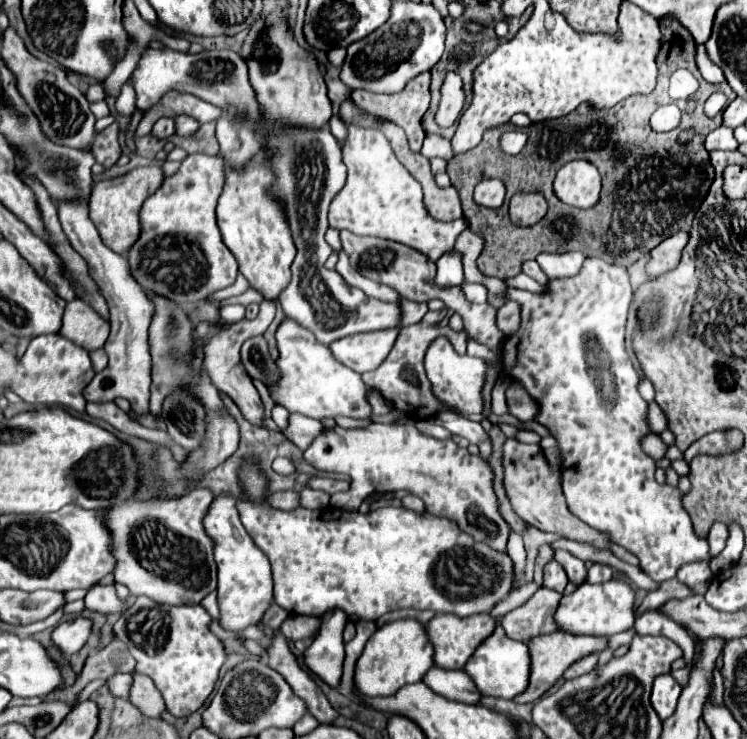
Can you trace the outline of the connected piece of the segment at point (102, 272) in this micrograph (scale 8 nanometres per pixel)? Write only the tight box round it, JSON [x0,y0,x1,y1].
[57,198,153,414]

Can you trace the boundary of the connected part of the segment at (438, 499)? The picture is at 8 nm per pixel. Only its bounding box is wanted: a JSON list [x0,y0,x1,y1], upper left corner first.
[303,422,511,550]

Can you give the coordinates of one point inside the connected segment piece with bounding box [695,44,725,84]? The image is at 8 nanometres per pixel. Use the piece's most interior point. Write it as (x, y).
(711, 73)

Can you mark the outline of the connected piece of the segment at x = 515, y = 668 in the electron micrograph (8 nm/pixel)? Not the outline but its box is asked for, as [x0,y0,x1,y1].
[465,618,529,698]

